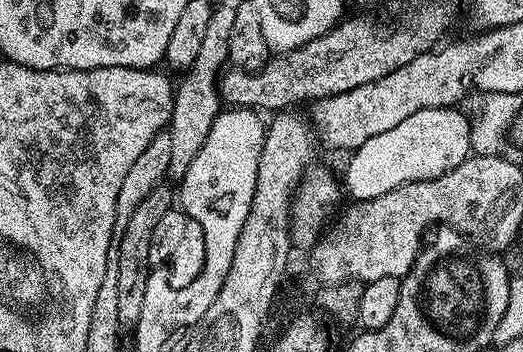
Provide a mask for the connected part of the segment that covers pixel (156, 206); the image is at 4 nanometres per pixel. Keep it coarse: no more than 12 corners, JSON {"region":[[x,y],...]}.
{"region":[[167,183],[134,209],[118,247],[118,322],[140,322],[154,229],[174,208]]}

